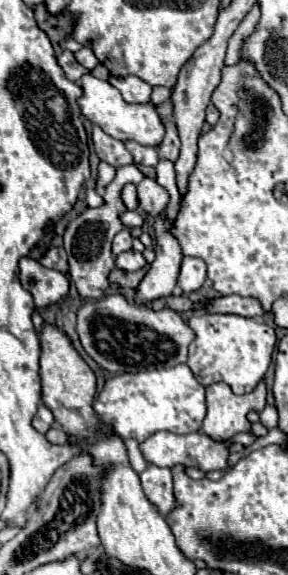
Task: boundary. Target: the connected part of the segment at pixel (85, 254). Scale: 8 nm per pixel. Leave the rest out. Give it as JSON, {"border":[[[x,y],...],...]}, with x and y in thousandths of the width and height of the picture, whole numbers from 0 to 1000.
{"border":[[[431,287],[410,294],[396,315],[361,329],[361,357],[347,357],[340,363],[299,363],[285,374],[271,374],[257,384],[243,384],[243,391],[229,395],[222,405],[222,433],[236,440],[236,457],[243,457],[243,482],[264,485],[264,503],[271,513],[285,520],[347,520],[361,517],[368,503],[375,503],[375,475],[403,464],[403,450],[382,437],[389,426],[389,412],[431,398],[417,374],[438,363],[438,357],[417,350],[417,336],[431,329],[438,318],[486,318],[500,311],[500,304],[472,294],[472,287]]]}

